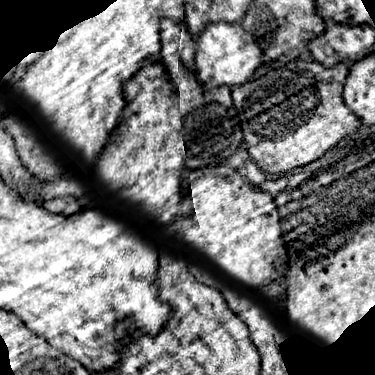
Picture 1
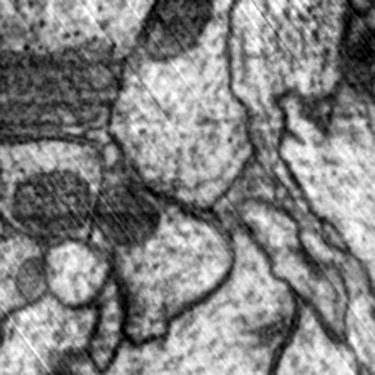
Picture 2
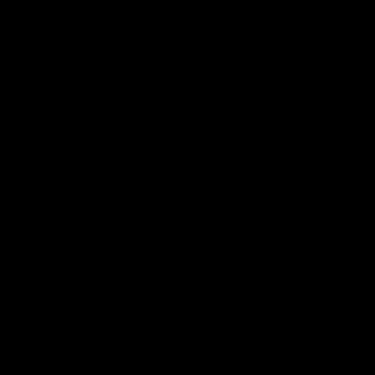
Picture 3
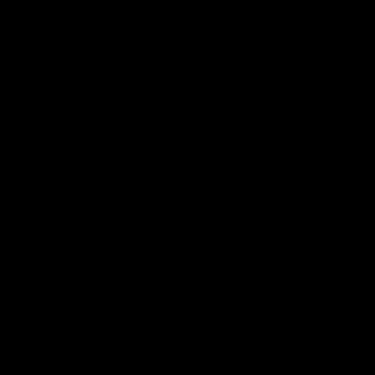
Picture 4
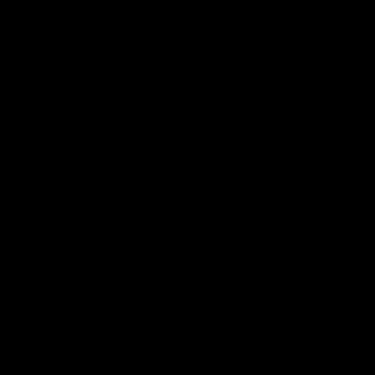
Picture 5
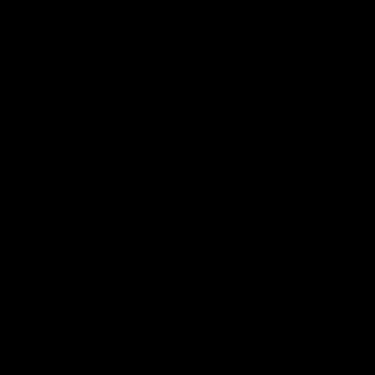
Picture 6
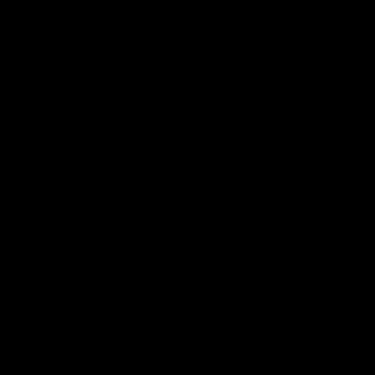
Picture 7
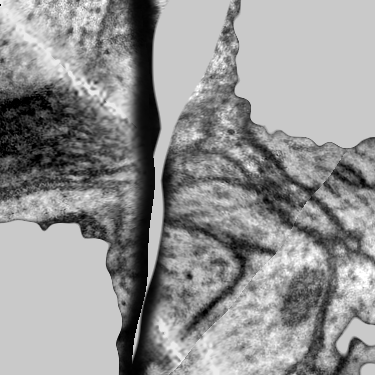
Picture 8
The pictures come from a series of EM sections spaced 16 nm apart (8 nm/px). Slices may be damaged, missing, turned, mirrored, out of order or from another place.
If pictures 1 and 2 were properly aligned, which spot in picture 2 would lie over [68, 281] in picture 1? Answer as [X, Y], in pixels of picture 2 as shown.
[354, 174]

